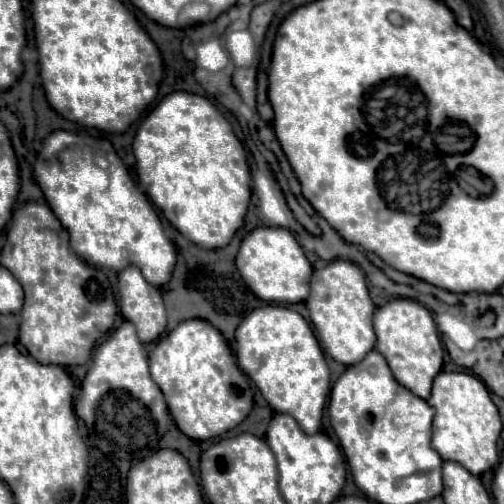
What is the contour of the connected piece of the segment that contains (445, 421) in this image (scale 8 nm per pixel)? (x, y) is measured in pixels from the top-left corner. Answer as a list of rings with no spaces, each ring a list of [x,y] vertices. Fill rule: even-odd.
[[[441,372],[433,380],[429,406],[435,408],[433,442],[431,446],[443,460],[453,460],[465,466],[471,474],[483,474],[499,462],[497,438],[501,434],[501,418],[489,390],[481,380],[467,372]]]

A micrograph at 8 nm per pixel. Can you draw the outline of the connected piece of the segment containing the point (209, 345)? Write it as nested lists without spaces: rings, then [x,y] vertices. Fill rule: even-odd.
[[[185,320],[149,356],[151,376],[165,394],[181,432],[193,440],[217,438],[241,424],[253,408],[253,388],[237,366],[227,340],[207,320]]]

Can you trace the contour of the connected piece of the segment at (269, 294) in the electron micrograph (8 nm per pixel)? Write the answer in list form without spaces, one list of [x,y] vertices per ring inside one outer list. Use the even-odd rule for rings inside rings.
[[[263,226],[247,234],[237,252],[235,266],[241,272],[245,284],[249,284],[249,288],[253,290],[253,294],[265,302],[297,304],[297,302],[305,302],[309,296],[309,278],[313,268],[305,258],[295,236],[285,228]]]

